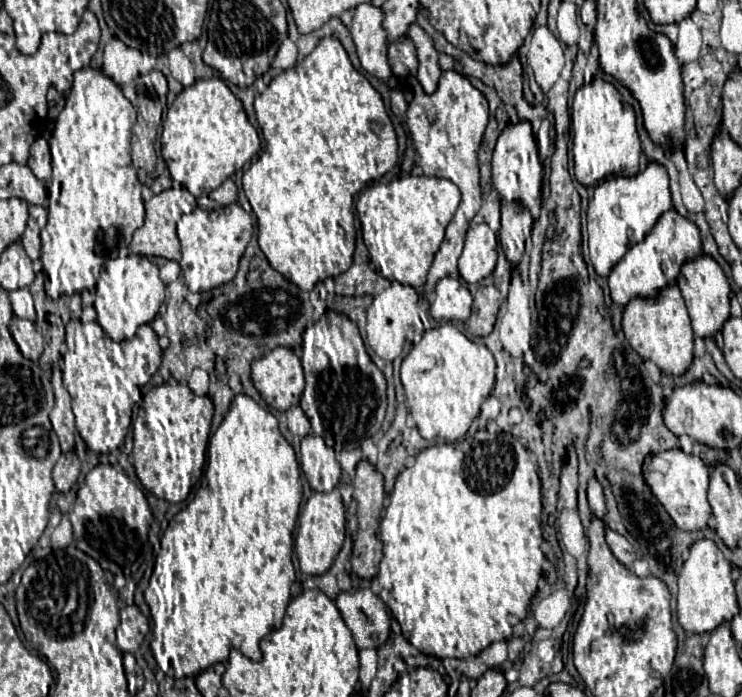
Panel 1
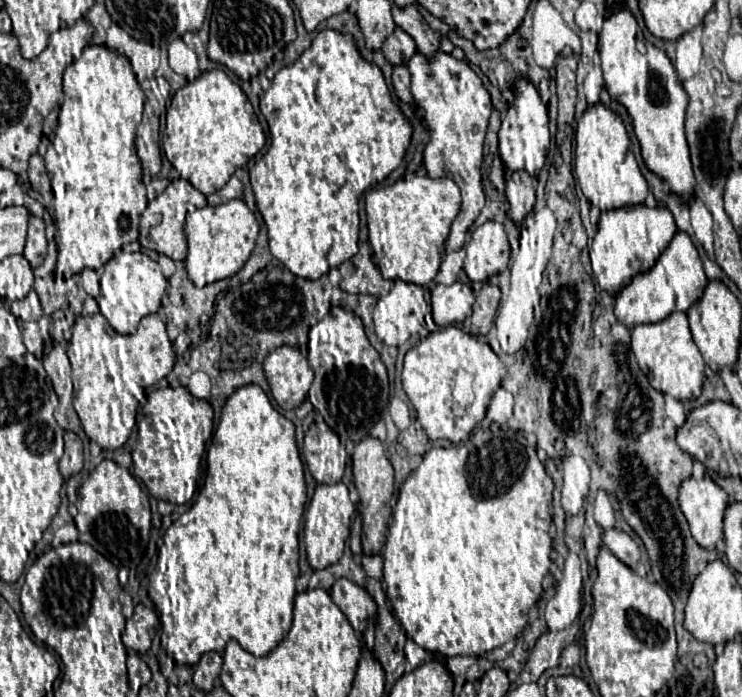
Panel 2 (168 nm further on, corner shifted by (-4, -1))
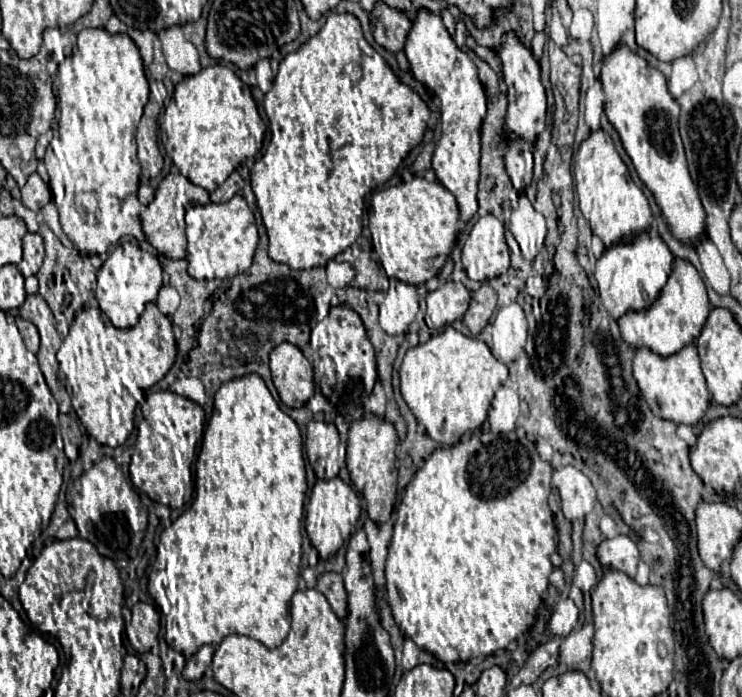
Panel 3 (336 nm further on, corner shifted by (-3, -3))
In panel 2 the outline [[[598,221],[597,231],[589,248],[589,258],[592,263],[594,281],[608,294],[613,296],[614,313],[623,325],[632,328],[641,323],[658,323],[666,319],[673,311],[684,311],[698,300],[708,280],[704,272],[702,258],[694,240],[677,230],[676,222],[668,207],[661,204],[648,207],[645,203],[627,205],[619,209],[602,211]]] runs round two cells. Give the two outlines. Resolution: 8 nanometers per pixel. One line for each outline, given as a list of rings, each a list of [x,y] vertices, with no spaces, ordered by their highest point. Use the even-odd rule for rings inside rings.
[[[645,203],[602,211],[597,231],[589,248],[594,281],[615,296],[630,280],[650,269],[676,233],[676,222],[668,207],[648,207]]]
[[[676,230],[674,237],[659,254],[654,265],[646,271],[637,273],[628,285],[624,285],[613,296],[611,308],[614,307],[614,313],[611,315],[628,328],[641,323],[658,323],[673,311],[687,312],[690,305],[697,301],[704,291],[708,280],[694,240],[685,231]]]

